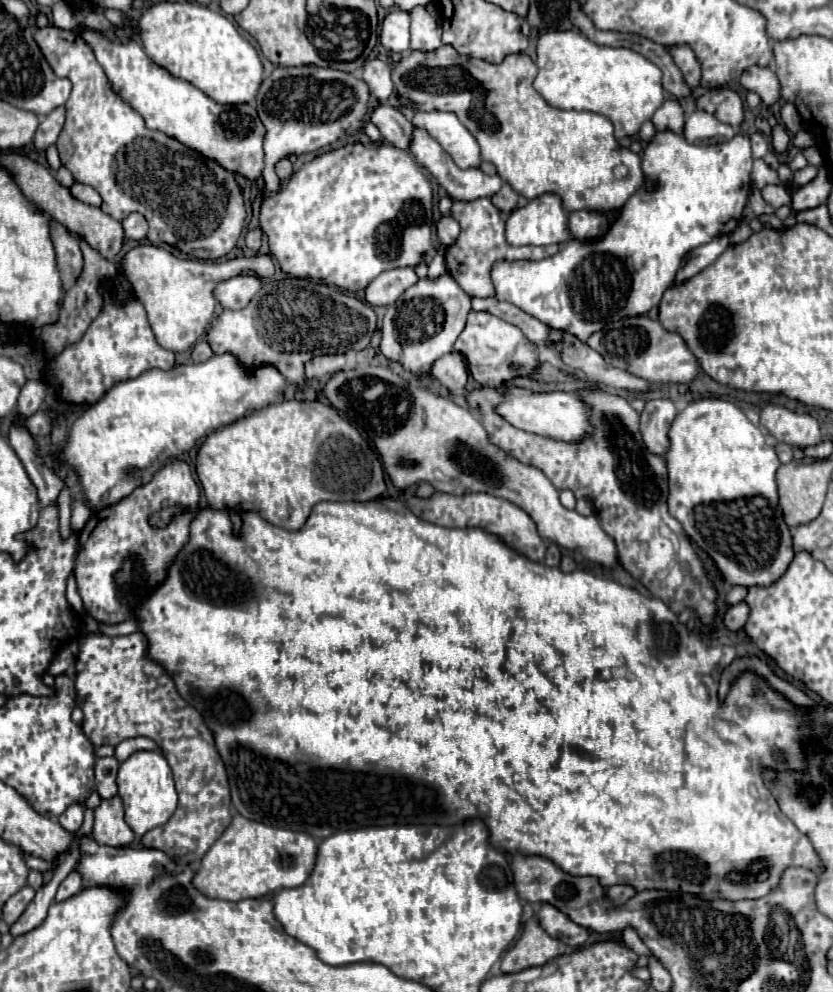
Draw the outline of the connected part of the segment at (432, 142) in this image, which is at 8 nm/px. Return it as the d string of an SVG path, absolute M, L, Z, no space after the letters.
M412 127L412 139L410 139L410 153L414 155L414 159L426 167L436 179L438 183L448 191L448 195L454 201L474 201L480 197L492 197L496 191L500 191L502 187L502 179L498 175L486 175L480 169L458 169L452 161L452 157L440 147L440 143L436 139L430 137L430 133L426 129L420 127Z

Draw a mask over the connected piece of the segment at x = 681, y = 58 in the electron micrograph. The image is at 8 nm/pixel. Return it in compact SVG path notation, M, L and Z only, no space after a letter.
M674 45L674 47L670 47L670 55L672 55L674 63L678 65L678 69L682 71L686 85L694 89L700 81L700 63L694 57L692 49L688 45Z

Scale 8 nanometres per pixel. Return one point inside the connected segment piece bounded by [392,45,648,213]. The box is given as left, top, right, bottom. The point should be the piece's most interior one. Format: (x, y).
(537, 148)

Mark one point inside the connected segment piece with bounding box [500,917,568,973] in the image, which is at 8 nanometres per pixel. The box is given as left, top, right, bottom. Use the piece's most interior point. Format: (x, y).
(535, 947)

